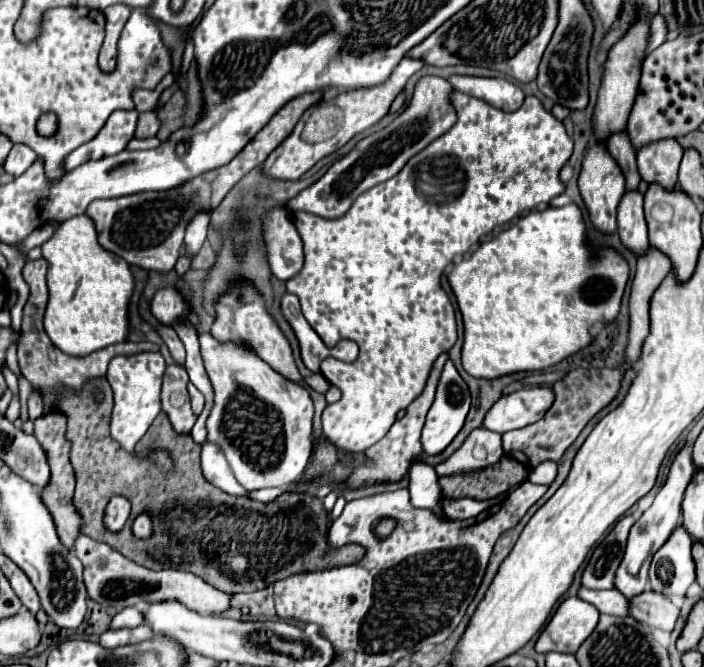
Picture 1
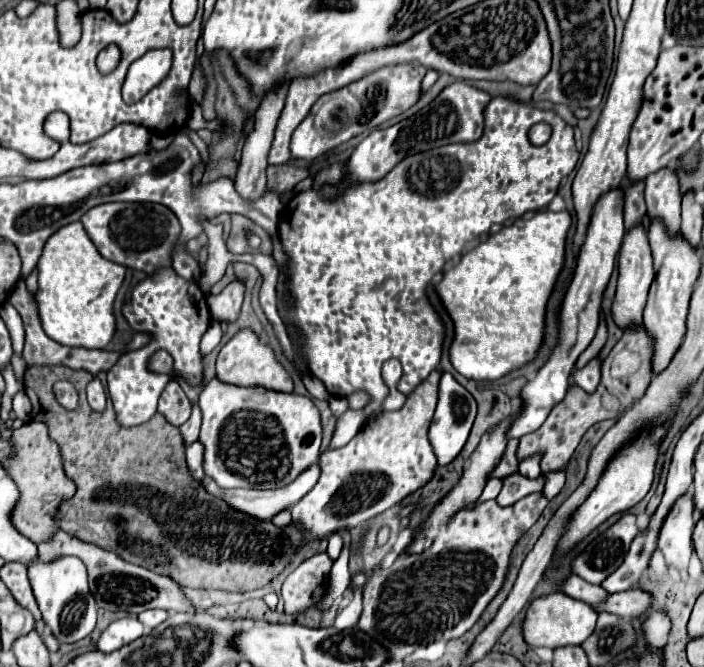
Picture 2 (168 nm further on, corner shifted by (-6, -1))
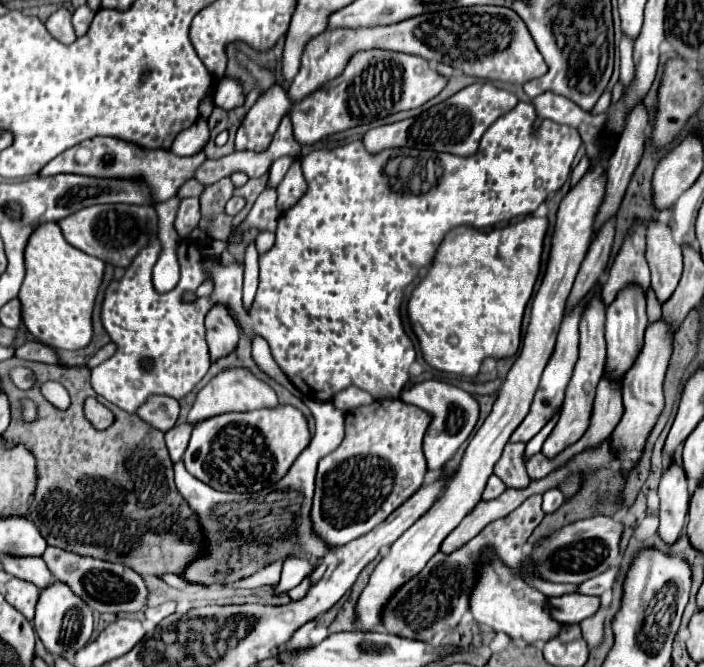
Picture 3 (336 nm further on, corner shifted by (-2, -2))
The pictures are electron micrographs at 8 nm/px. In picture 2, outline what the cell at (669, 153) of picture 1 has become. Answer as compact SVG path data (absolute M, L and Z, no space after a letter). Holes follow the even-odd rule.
M665 166L645 178L647 216L663 218L669 234L677 234L681 224L681 186L673 168Z

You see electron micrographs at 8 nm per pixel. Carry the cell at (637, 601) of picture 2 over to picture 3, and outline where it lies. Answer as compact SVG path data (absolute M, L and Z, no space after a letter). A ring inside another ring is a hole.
M579 593L571 595L559 595L549 597L549 607L553 613L553 619L559 623L581 623L585 617L591 617L601 605L599 597L587 597Z

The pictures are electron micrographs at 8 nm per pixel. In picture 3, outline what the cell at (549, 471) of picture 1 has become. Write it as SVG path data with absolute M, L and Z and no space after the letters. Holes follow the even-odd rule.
M551 489L543 493L543 511L545 513L553 513L563 505L563 495L559 489Z

